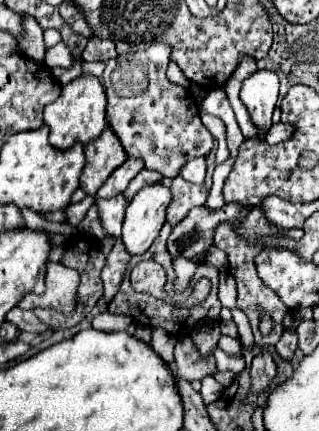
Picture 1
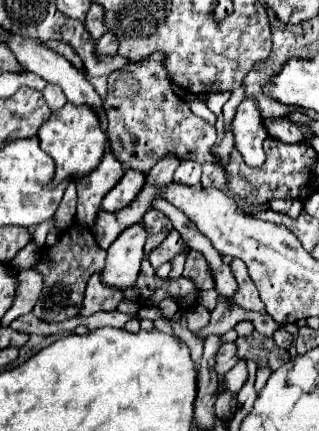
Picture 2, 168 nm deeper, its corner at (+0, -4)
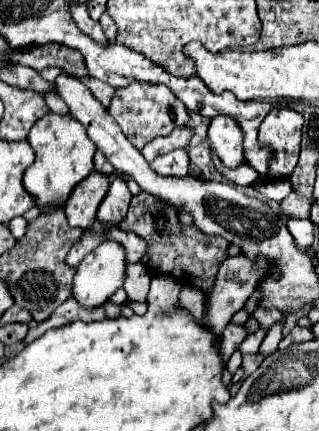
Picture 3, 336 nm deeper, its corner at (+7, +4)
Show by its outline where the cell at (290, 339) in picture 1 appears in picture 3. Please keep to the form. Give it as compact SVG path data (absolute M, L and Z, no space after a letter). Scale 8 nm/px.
M257 308L257 310L253 312L253 318L255 318L255 320L259 322L259 326L265 328L265 330L269 330L271 324L275 324L281 316L283 316L283 314L277 312L277 308Z

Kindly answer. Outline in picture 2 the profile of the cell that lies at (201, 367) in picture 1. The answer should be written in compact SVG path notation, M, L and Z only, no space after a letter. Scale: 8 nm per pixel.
M226 342L220 346L220 352L216 354L216 374L218 378L222 378L230 368L234 368L238 362L236 356L236 344L234 342Z

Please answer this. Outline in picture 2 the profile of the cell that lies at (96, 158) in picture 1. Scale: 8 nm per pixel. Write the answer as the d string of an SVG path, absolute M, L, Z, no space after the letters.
M110 150L104 152L100 164L84 176L84 180L76 180L78 188L78 224L84 224L86 228L94 226L96 212L100 210L102 198L118 184L118 180L124 174L124 166L112 156Z

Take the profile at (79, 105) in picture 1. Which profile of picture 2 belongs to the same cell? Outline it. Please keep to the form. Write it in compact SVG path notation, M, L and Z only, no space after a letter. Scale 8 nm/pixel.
M68 102L58 112L52 112L50 120L42 124L38 138L40 138L40 148L46 154L50 154L56 162L56 176L52 180L52 188L66 178L76 180L88 174L92 168L98 166L106 148L106 134L100 126L96 112L92 112L92 108L88 106L76 108L76 104L68 104Z

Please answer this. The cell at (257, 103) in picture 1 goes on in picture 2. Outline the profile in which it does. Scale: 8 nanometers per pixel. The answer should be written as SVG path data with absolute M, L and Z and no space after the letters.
M246 98L238 106L238 112L232 122L232 132L234 132L234 146L244 156L244 162L248 166L264 164L262 142L268 138L268 134L264 132L262 110L254 98Z

